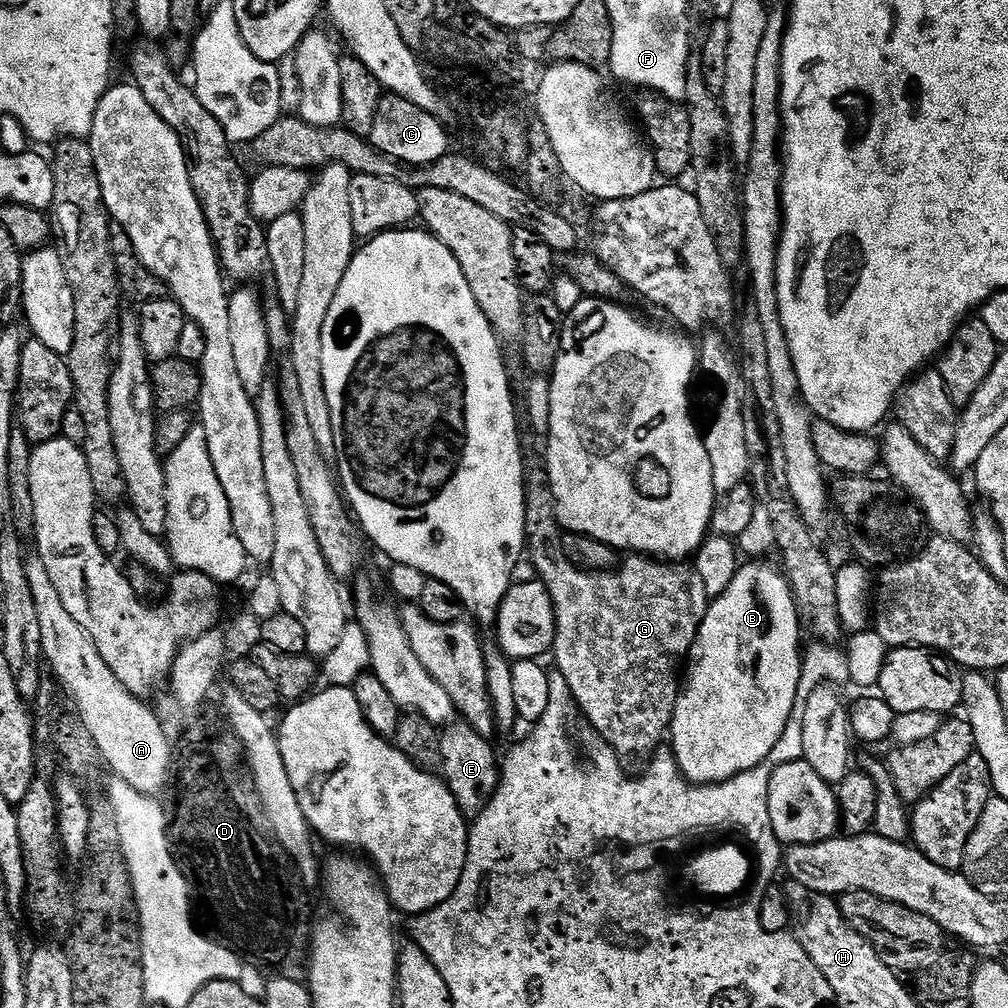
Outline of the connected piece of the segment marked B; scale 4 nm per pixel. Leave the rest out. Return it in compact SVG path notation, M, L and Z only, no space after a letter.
M748 562L748 565L745 563L740 566L725 592L709 603L708 613L700 624L700 633L692 643L690 659L686 664L686 682L680 685L680 694L676 698L670 725L670 740L672 736L670 751L675 756L680 772L686 777L689 784L699 784L701 786L720 784L724 780L730 780L738 774L749 772L751 768L756 768L758 765L765 763L768 755L772 752L772 747L775 746L778 738L783 734L784 727L788 725L788 719L794 715L795 708L792 707L796 703L798 704L796 691L800 685L800 662L802 659L800 630L802 631L802 623L796 612L796 603L792 598L792 589L789 588L787 579L777 569L776 572L768 565L768 562Z

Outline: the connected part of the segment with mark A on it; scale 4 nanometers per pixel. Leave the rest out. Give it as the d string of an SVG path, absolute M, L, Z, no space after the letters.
M29 559L25 572L37 610L43 659L49 669L52 667L57 682L69 696L65 697L82 722L86 722L86 730L90 730L90 738L94 738L98 746L101 761L112 767L111 775L115 779L128 783L134 790L159 793L159 788L170 780L173 745L157 716L157 709L147 708L141 697L132 696L122 682L114 678L114 672L102 662L102 654L98 654L98 646L94 646L90 634L86 634L86 630L70 618L66 606L62 606L62 598L58 598L58 590L54 590L54 582L50 582L50 574L46 574L41 560Z

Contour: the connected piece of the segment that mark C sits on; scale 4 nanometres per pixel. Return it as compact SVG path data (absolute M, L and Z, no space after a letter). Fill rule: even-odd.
M385 95L374 118L374 130L370 143L382 154L404 166L423 166L438 162L438 158L449 155L448 132L436 121L433 113L414 106L401 96Z

